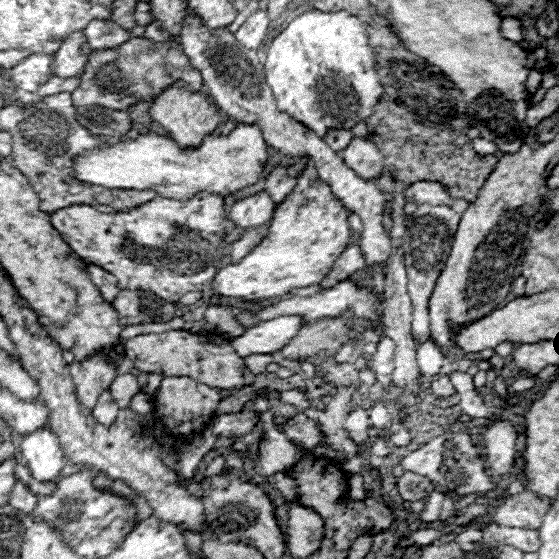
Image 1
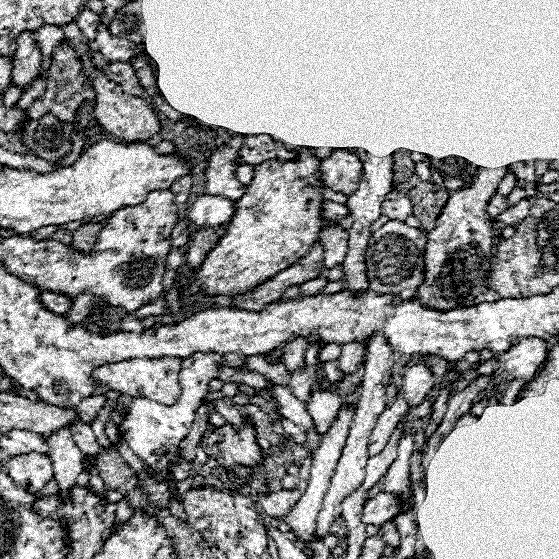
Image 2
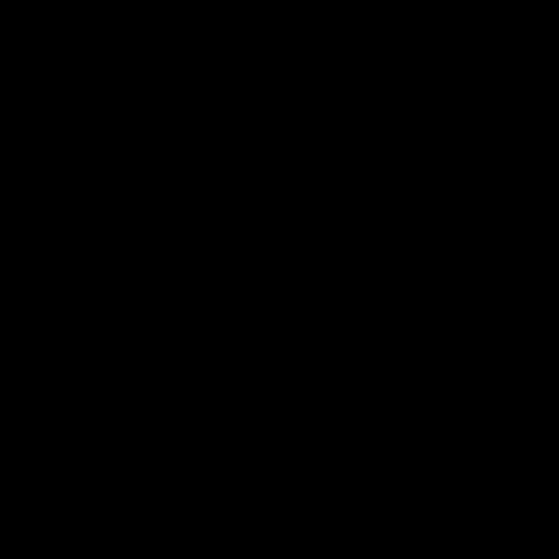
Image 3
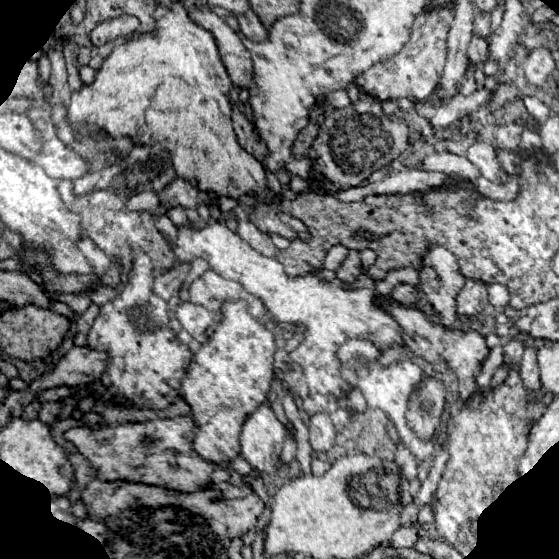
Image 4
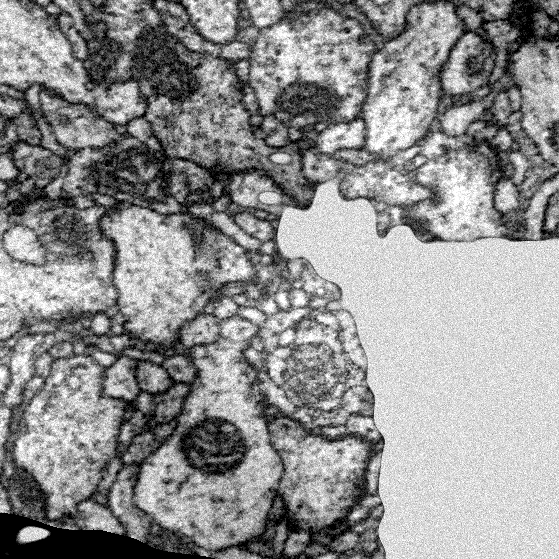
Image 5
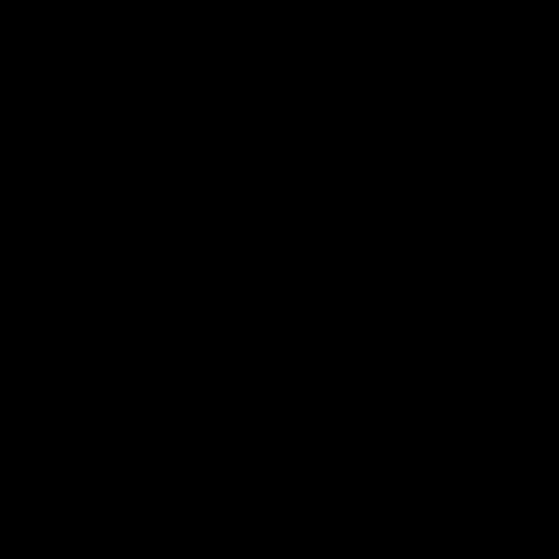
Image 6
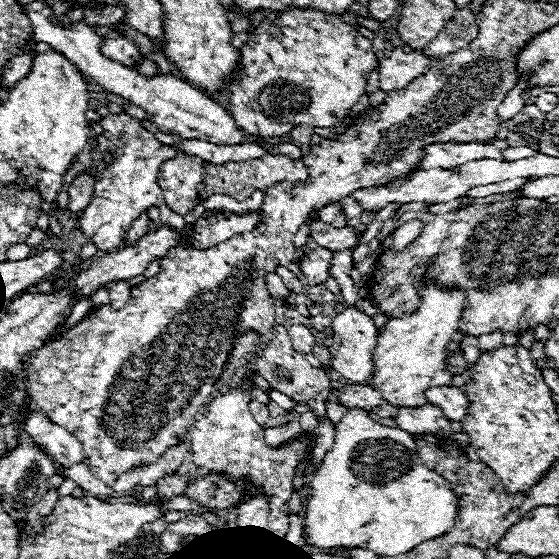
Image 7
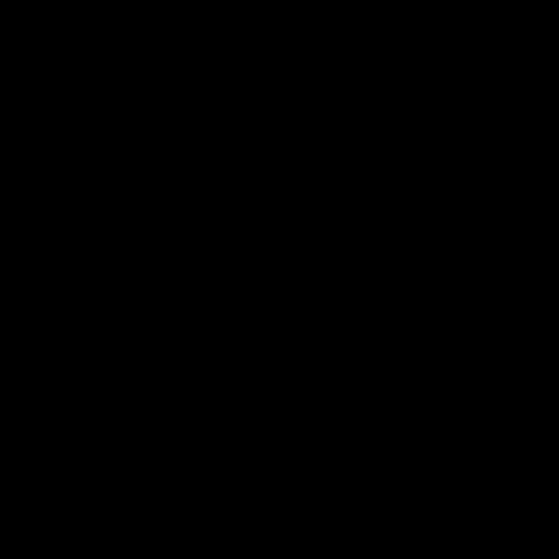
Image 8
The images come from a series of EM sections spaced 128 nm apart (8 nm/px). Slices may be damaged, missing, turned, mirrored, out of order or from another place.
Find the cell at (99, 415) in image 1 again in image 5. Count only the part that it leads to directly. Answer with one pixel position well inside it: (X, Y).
(180, 370)

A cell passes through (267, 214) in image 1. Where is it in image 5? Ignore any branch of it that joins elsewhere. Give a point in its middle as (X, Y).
(342, 136)

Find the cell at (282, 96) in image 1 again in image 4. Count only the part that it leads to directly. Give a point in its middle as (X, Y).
(165, 463)

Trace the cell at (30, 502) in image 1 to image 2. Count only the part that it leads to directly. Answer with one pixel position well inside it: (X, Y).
(6, 488)

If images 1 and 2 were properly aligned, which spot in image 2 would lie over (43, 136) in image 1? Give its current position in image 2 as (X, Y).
(8, 170)

